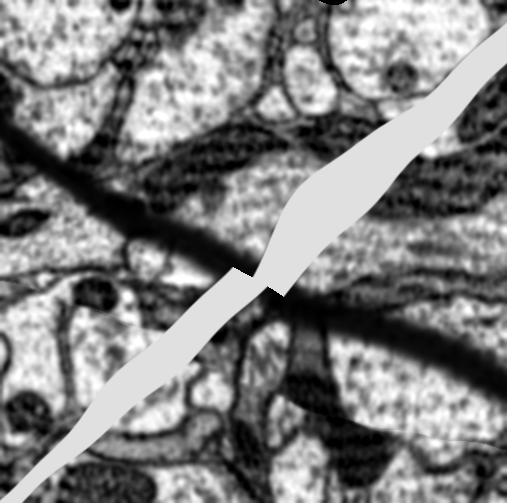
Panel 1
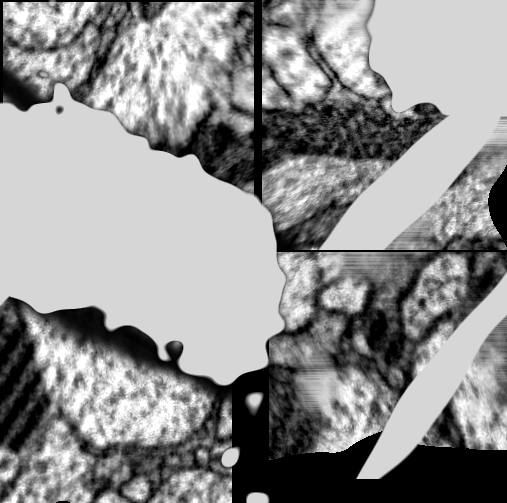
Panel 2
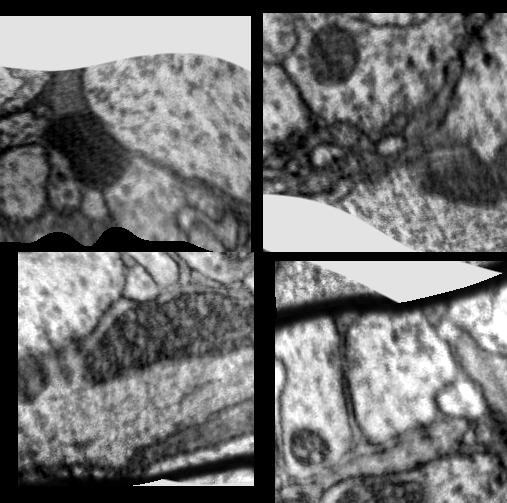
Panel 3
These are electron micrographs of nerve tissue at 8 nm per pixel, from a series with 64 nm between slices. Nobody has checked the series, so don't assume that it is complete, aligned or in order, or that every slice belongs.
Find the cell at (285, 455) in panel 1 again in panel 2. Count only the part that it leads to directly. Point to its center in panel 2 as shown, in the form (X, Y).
(483, 406)

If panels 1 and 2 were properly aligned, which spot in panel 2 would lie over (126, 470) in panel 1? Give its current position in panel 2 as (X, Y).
(282, 381)

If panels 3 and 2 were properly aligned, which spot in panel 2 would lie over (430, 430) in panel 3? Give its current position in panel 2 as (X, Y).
(300, 326)

